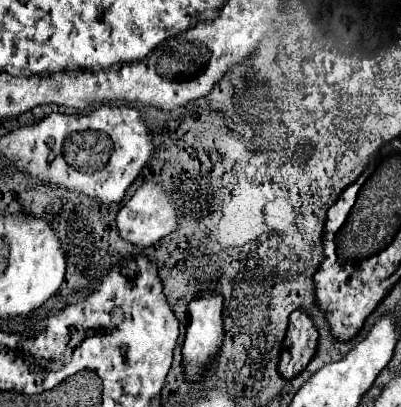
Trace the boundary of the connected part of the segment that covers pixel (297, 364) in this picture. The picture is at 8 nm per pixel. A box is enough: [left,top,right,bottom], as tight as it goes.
[278,310,318,380]

